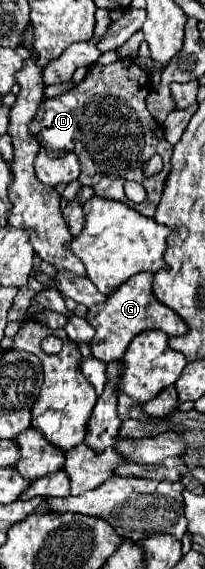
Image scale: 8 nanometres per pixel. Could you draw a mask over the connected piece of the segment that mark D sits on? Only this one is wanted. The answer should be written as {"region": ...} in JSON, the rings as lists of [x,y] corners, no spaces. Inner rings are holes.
{"region":[[[124,59],[104,67],[92,65],[86,77],[94,79],[84,79],[80,85],[76,85],[64,95],[44,99],[38,109],[38,117],[34,117],[36,121],[34,125],[30,125],[30,129],[34,129],[40,143],[48,151],[74,151],[82,165],[80,183],[94,187],[96,195],[104,199],[122,201],[140,211],[142,215],[154,217],[166,175],[170,171],[172,145],[164,139],[160,123],[146,109],[146,97],[152,89],[150,75],[148,71],[140,69],[136,61]],[[156,153],[162,155],[164,169],[148,179],[142,175],[140,167],[150,155]],[[126,179],[134,179],[144,185],[148,193],[148,199],[144,203],[136,205],[130,199],[126,199],[122,189]]]}

